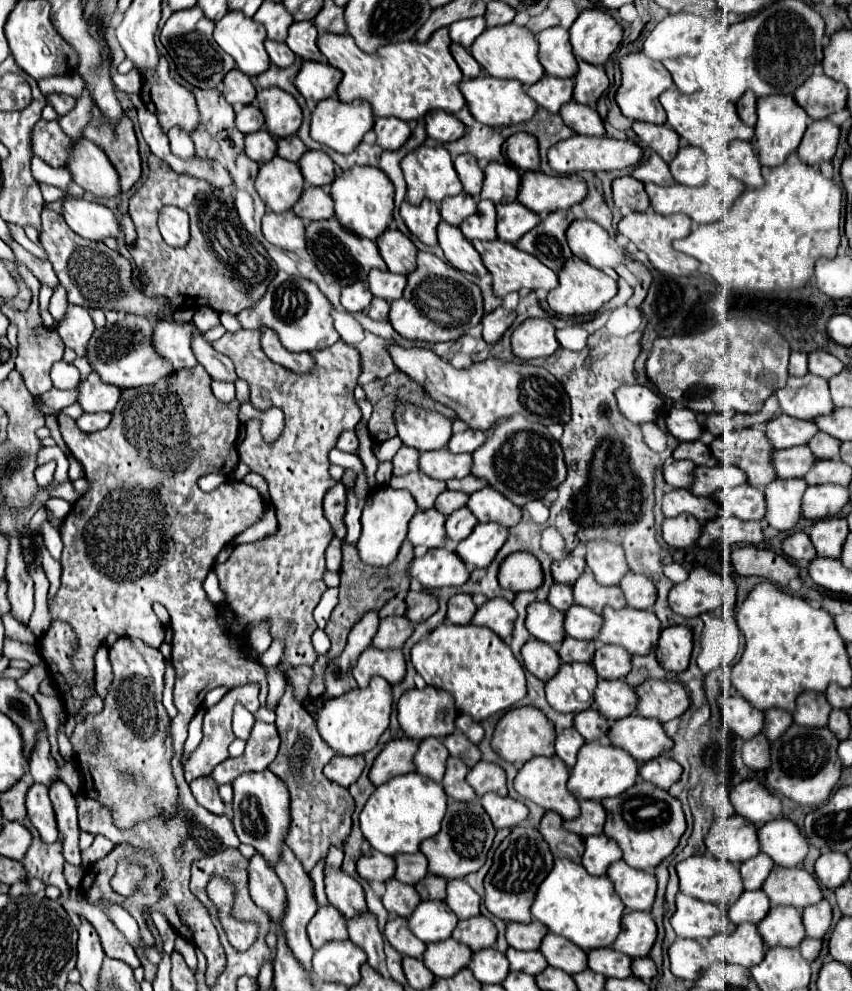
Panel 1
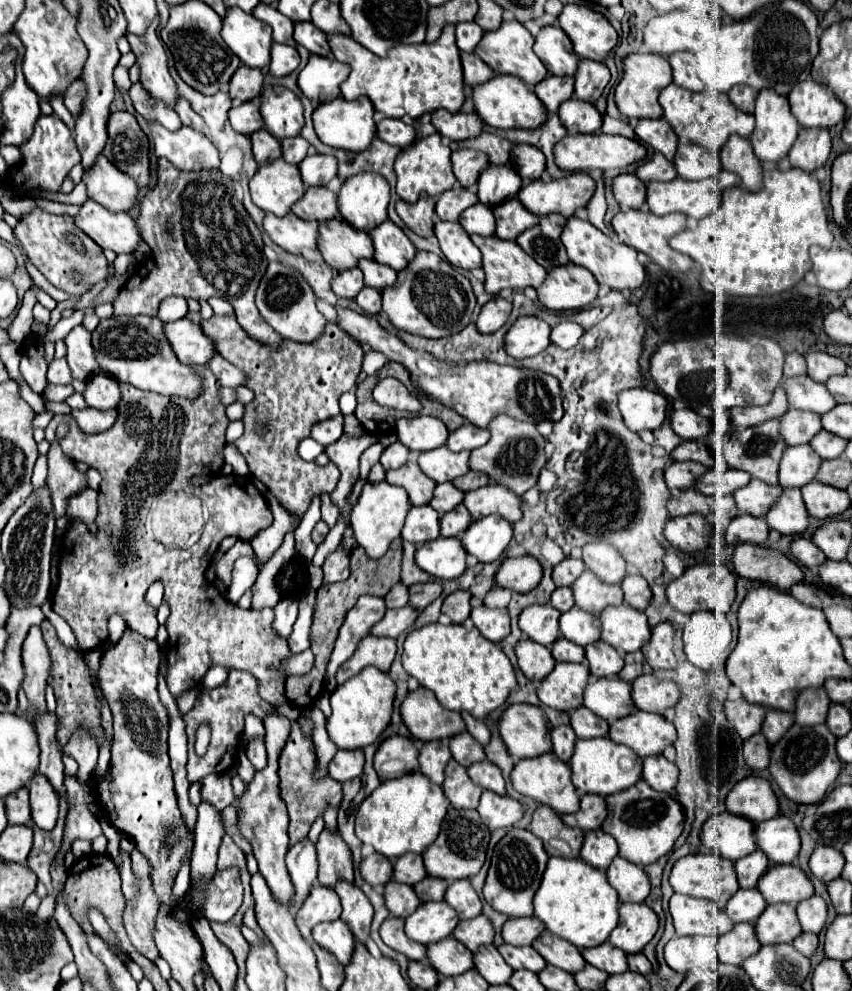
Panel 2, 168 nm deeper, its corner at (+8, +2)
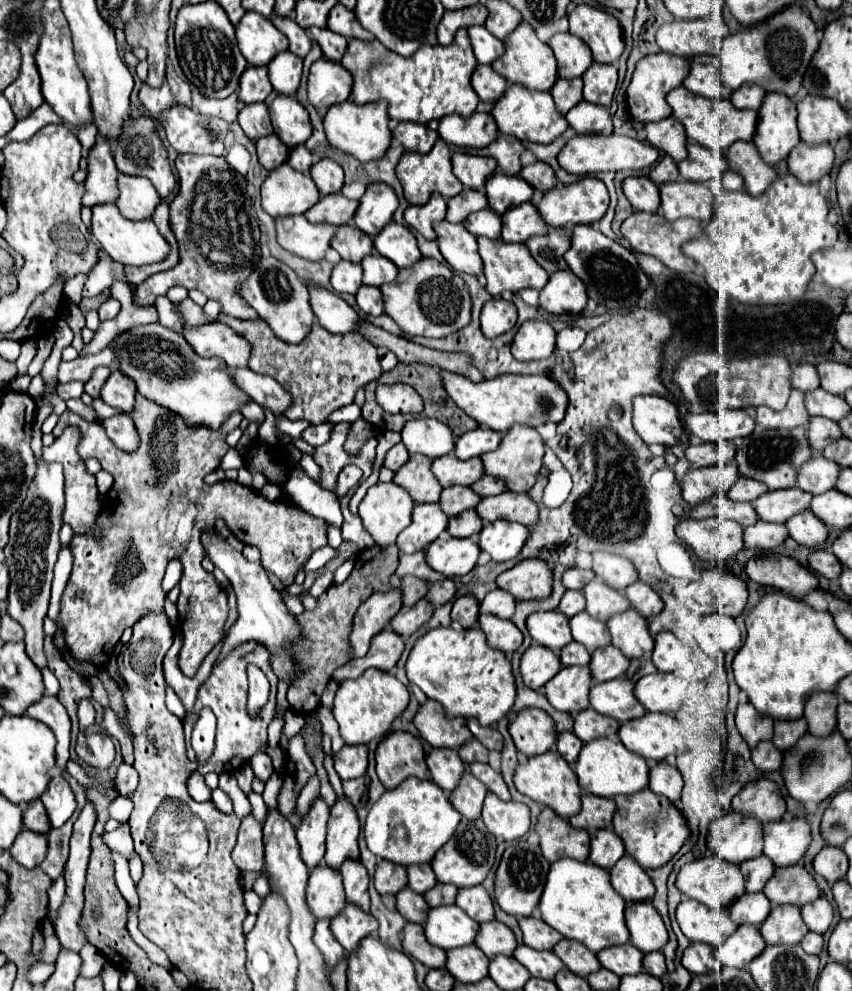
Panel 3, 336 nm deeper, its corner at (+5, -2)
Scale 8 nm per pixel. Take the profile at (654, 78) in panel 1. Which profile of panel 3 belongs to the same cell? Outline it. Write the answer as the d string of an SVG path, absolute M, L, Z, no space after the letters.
M656 53L656 55L646 55L636 63L634 77L626 89L626 103L628 103L628 113L632 121L638 123L648 123L648 121L660 121L670 117L672 109L666 103L666 93L672 91L674 87L682 85L686 73L690 71L690 65L682 57L674 57L670 53Z

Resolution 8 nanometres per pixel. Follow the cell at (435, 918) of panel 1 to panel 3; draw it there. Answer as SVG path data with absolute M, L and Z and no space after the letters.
M456 905L430 909L428 919L424 923L426 941L442 949L470 945L476 937L476 931L478 931L478 923L474 923Z

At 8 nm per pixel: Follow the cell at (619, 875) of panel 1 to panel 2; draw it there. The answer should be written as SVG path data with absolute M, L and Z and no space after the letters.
M615 857L607 869L609 883L617 889L621 903L643 903L649 895L647 873L623 857Z

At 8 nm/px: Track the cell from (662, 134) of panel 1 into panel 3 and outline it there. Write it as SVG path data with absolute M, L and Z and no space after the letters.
M666 117L658 123L646 123L644 127L650 145L668 153L676 163L686 159L686 133L680 121L674 121L674 117Z

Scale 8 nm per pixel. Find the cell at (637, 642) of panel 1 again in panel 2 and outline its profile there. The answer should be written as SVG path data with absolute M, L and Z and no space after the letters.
M629 605L607 607L601 613L603 633L601 639L613 645L621 655L639 651L651 637L647 617L643 611L635 611Z

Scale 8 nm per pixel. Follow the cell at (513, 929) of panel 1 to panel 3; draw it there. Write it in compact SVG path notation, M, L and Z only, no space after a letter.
M524 917L518 921L518 925L524 935L522 943L532 949L552 949L562 939L562 935L546 925L540 917Z

